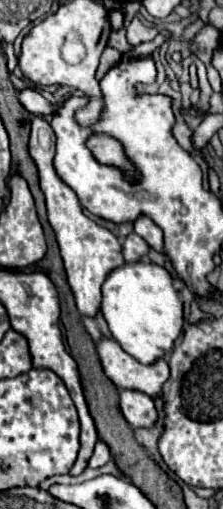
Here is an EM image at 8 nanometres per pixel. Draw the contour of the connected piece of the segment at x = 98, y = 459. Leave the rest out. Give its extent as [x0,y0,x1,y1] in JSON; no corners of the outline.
[87,441,111,469]

